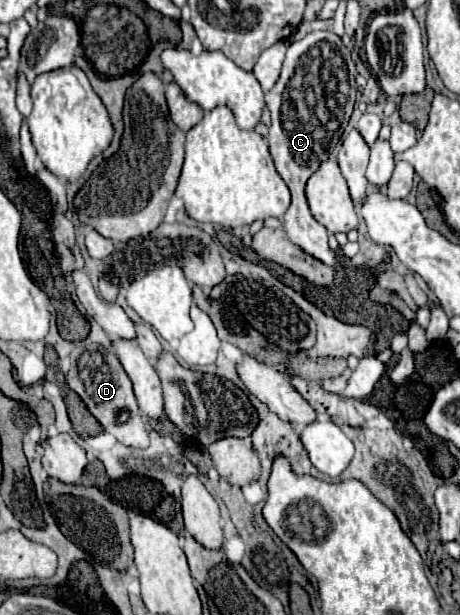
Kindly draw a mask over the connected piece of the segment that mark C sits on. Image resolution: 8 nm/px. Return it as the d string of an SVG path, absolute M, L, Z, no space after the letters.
M314 31L288 47L280 79L272 91L266 93L266 105L272 113L268 135L270 153L278 175L292 193L292 205L284 215L284 231L294 245L330 267L336 265L336 255L328 247L324 225L310 213L304 189L320 163L330 157L348 125L356 99L356 75L358 71L342 39L332 31Z

